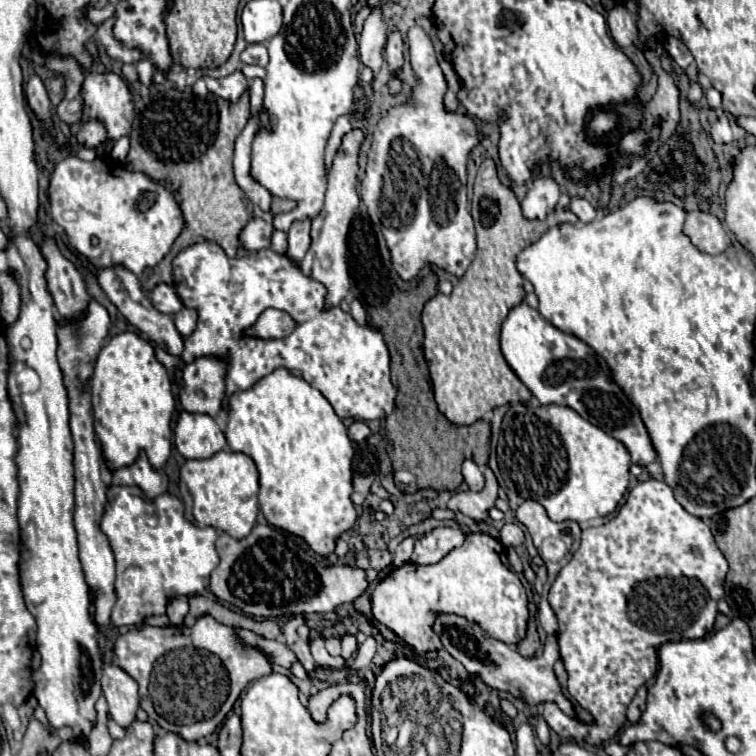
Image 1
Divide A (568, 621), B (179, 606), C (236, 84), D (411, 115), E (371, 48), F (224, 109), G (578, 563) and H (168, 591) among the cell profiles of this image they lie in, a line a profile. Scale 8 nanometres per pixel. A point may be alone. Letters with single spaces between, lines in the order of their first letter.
A G
B
C
D
E
F
H

